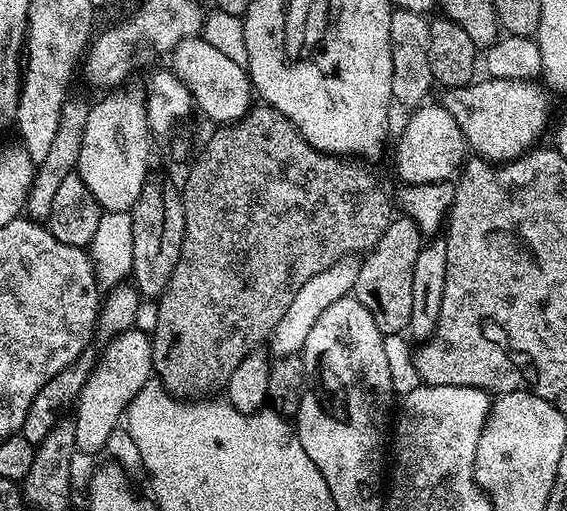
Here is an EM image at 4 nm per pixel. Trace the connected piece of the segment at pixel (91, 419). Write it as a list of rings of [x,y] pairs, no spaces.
[[[132,328],[112,338],[105,345],[105,350],[97,364],[92,370],[89,378],[82,381],[81,389],[75,401],[73,421],[76,426],[75,438],[76,449],[86,456],[100,452],[106,447],[110,434],[120,425],[121,417],[129,407],[130,401],[136,399],[145,389],[149,378],[153,376],[153,344],[150,335]]]

